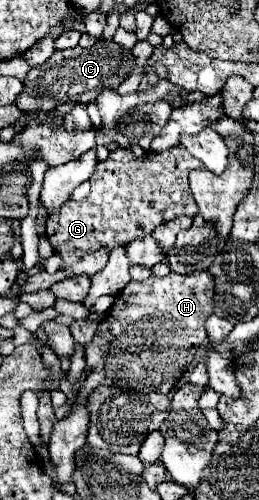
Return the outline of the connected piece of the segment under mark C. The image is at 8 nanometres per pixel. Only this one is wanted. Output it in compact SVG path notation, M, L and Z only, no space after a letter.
M98 40L92 48L70 48L56 50L52 58L42 68L32 68L28 80L24 82L24 90L18 96L16 104L26 110L54 110L60 102L94 102L96 96L104 90L116 90L118 84L130 74L134 68L132 52L126 52L122 46L110 40Z

